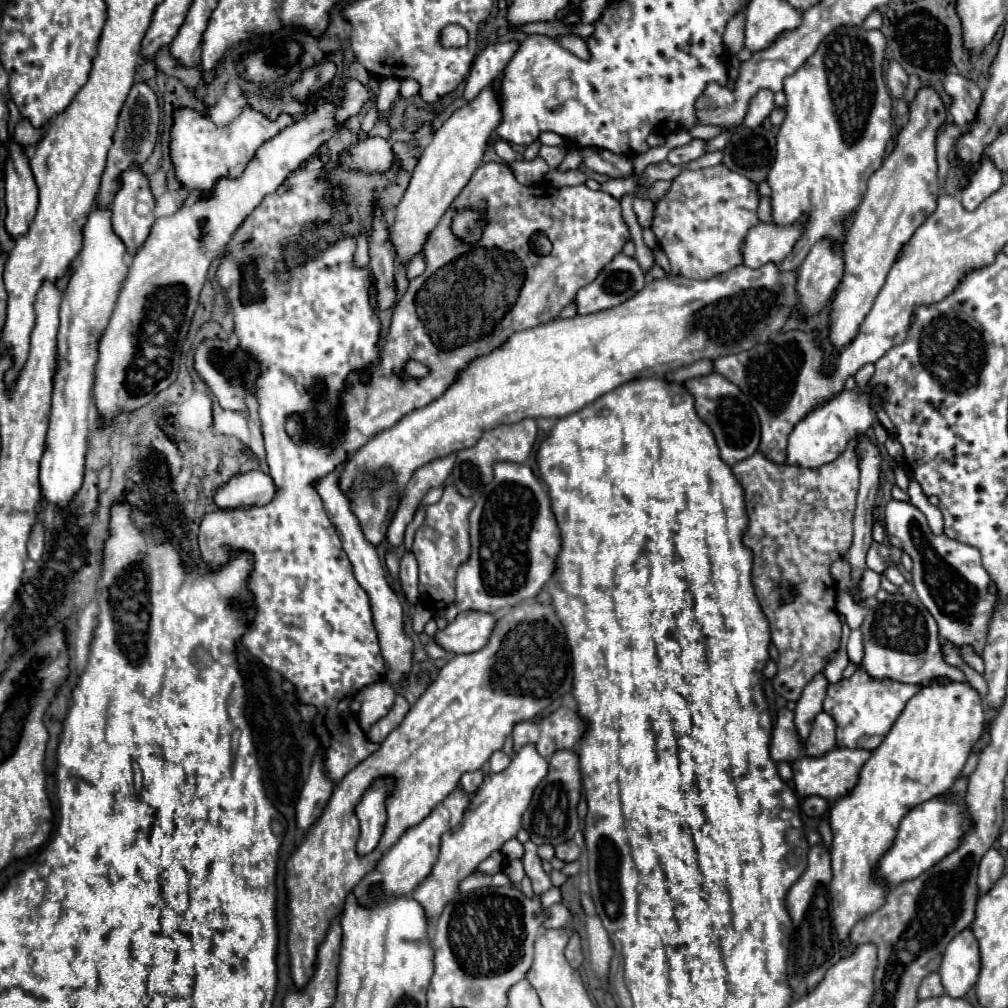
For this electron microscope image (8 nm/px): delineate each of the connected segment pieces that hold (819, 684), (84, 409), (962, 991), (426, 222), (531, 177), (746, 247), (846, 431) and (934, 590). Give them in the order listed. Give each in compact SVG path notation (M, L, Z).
M822 673L816 675L816 679L812 679L812 683L806 685L806 689L802 691L802 697L796 703L794 723L796 723L796 729L798 729L800 743L804 743L808 739L812 719L822 711L822 701L824 701L824 695L826 695L826 687L828 687L826 677Z
M94 209L84 225L84 247L70 273L60 307L58 331L58 367L54 375L50 423L46 449L40 461L40 489L46 501L66 505L80 489L84 477L84 455L90 433L90 405L94 387L94 367L98 361L98 341L112 315L120 283L128 273L128 253L116 237L110 223L110 209Z
M964 929L952 943L948 943L942 965L940 977L950 997L964 997L968 989L976 983L980 971L980 957L978 957L978 941L970 929Z
M490 85L468 105L454 111L450 119L434 133L430 145L424 149L412 173L410 185L402 201L396 207L394 221L388 225L394 259L398 263L406 265L412 261L416 253L422 251L428 233L436 227L446 209L466 187L472 173L478 169L486 149L486 141L490 133L496 129L496 123L500 123L500 107L496 107L496 99L492 99L492 85Z
M540 157L532 161L516 160L510 165L510 169L514 171L517 181L523 185L540 183L548 173L548 165Z
M802 221L792 227L776 227L774 223L758 223L748 231L742 241L742 257L744 265L750 269L758 269L766 263L780 263L794 247L800 237Z
M854 389L854 391L842 391L840 397L810 411L788 435L786 465L818 469L818 467L838 459L838 455L846 449L846 443L852 437L856 437L858 433L864 433L876 421L874 403L878 403L874 393L870 393L870 397L868 397L868 393Z
M890 499L884 511L884 523L890 543L906 551L914 561L912 583L918 599L924 603L924 607L928 607L938 623L940 643L952 641L956 647L970 643L976 653L982 653L988 633L988 619L992 615L992 603L996 597L988 593L990 579L980 563L980 551L964 543L956 543L946 535L934 535L924 513L908 501Z

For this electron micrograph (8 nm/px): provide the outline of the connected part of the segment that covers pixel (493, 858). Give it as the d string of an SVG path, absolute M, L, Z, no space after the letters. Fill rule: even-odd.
M496 851L496 855L490 855L484 863L480 863L478 871L484 871L484 873L498 873L498 871L502 871L502 867L504 867L504 857L502 857L500 851Z

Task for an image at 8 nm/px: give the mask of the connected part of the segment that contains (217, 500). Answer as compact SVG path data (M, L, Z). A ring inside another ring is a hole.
M248 471L236 477L230 477L228 483L214 491L214 505L218 509L238 509L238 507L252 507L264 505L272 501L274 495L270 475L262 471Z

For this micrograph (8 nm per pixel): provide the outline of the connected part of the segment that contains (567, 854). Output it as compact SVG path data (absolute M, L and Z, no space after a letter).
M566 841L566 843L560 843L556 845L556 857L562 859L564 863L570 863L570 861L576 861L580 855L580 847L574 843L574 841Z

